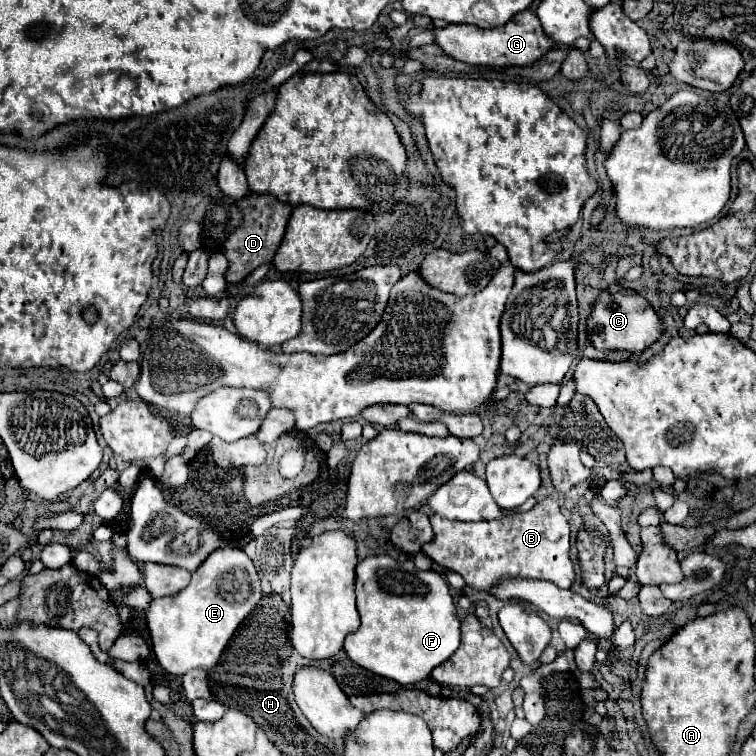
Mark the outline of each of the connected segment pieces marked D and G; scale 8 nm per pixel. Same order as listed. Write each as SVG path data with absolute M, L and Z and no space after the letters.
M250 194L248 198L240 200L236 206L238 212L242 214L242 222L228 234L226 242L222 244L222 254L228 260L228 270L224 272L228 284L238 284L258 266L272 262L272 256L280 246L288 218L292 214L290 204L284 204L270 194Z
M520 12L508 24L486 30L468 24L448 24L444 28L434 28L434 36L436 44L446 54L472 66L530 66L536 58L548 54L548 50L558 48L552 38L540 30L540 20L534 12Z

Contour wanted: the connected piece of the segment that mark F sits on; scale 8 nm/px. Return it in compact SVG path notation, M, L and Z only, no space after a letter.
M414 554L404 564L390 556L368 556L356 566L356 608L360 614L360 628L348 634L344 650L348 658L384 678L398 684L416 684L430 676L430 672L446 662L460 646L460 620L456 618L454 600L450 596L448 582L438 570L418 570L414 566Z

